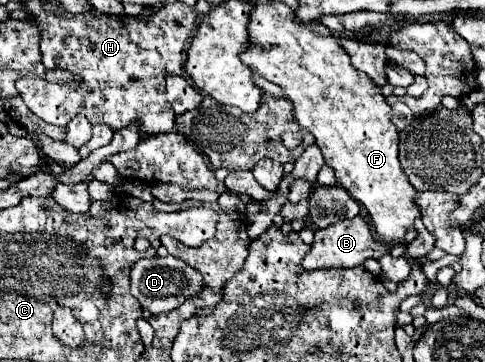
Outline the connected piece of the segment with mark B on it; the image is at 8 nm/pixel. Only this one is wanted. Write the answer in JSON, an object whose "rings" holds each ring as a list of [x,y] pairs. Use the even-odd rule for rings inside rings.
{"rings":[[[356,216],[346,222],[336,222],[334,226],[328,226],[324,230],[314,232],[314,244],[310,254],[304,258],[302,266],[306,270],[318,270],[318,268],[354,268],[360,266],[368,258],[382,258],[384,254],[390,252],[390,246],[376,240],[374,234],[370,232],[370,226],[366,224],[364,218]]]}

